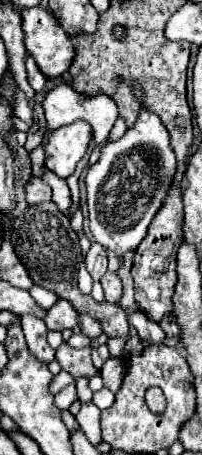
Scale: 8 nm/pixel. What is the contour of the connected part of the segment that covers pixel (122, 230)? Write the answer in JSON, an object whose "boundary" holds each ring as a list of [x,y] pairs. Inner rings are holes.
{"boundary":[[[141,109],[133,127],[129,127],[121,139],[101,147],[99,161],[93,163],[87,171],[85,183],[87,183],[87,205],[89,205],[89,229],[93,233],[93,239],[105,249],[115,253],[137,249],[137,245],[147,235],[151,219],[155,219],[159,207],[163,207],[167,191],[171,191],[171,187],[179,179],[177,175],[179,175],[177,159],[171,147],[171,135],[167,135],[167,127],[163,127],[163,121],[155,113],[151,113],[149,109]]]}

